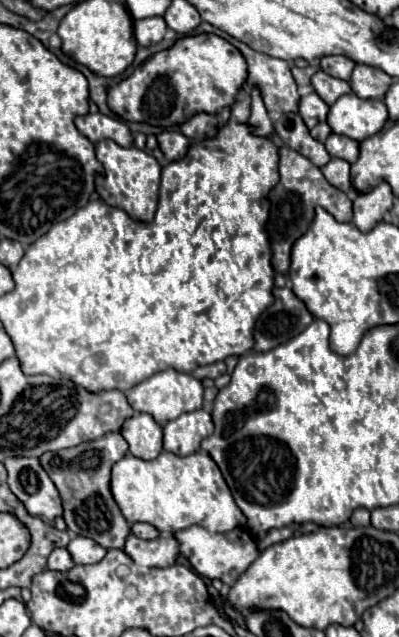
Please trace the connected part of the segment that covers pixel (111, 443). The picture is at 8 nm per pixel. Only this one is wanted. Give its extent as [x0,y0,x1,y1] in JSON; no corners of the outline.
[39,432,129,548]

